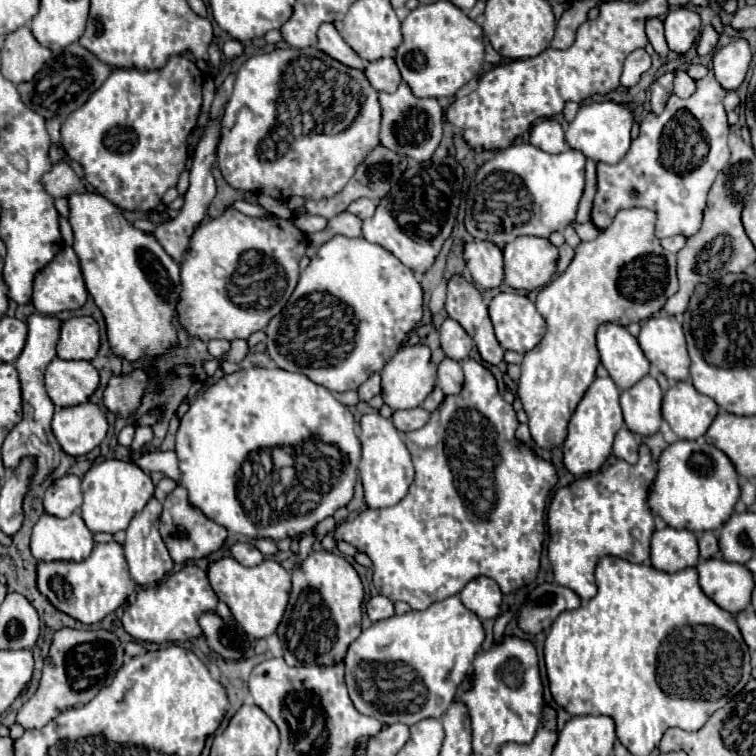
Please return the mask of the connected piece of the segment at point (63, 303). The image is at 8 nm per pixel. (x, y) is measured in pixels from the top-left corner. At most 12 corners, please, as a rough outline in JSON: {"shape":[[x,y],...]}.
{"shape":[[66,246],[36,274],[32,304],[54,316],[88,300],[80,260]]}

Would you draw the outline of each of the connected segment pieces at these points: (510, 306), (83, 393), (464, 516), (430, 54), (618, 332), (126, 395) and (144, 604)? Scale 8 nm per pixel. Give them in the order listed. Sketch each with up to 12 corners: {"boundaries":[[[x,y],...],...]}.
{"boundaries":[[[498,294],[490,320],[504,350],[528,352],[546,332],[534,302]],[[54,358],[46,392],[58,408],[88,402],[98,382],[84,360]],[[494,376],[404,434],[416,476],[334,530],[412,610],[534,580],[558,476]],[[452,2],[402,22],[410,90],[452,98],[484,62],[482,28]],[[602,324],[596,346],[620,390],[648,374],[638,340],[620,324]],[[144,370],[112,376],[104,390],[108,410],[128,416],[138,408]],[[186,564],[142,588],[122,616],[140,642],[188,642],[216,612],[206,572]]]}

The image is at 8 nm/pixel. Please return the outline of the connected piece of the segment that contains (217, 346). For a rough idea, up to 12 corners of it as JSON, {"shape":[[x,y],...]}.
{"shape":[[210,340],[208,350],[222,358],[230,350],[228,340]]}

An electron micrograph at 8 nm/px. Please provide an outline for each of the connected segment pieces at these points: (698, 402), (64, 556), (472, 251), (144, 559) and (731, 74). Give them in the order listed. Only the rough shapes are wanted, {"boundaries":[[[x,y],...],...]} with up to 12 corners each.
{"boundaries":[[[690,382],[664,392],[662,416],[680,440],[698,440],[718,404]],[[78,512],[42,514],[32,530],[36,560],[82,562],[94,548]],[[492,242],[464,246],[464,262],[478,288],[504,280],[502,252]],[[152,498],[126,528],[130,576],[146,586],[174,566]],[[738,38],[714,54],[712,70],[730,92],[744,82],[752,52]]]}

